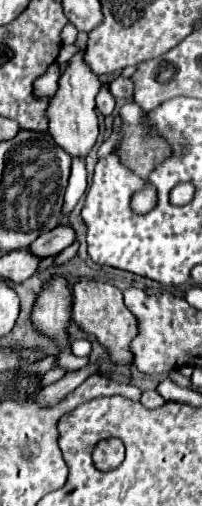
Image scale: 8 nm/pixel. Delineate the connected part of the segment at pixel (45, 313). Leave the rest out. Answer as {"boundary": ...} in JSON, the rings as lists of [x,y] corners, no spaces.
{"boundary":[[[56,276],[52,278],[44,290],[38,294],[34,312],[32,312],[32,324],[42,332],[52,336],[58,346],[58,366],[64,366],[68,372],[80,370],[89,362],[88,357],[77,357],[70,352],[70,340],[68,340],[68,324],[70,324],[70,292],[66,288],[66,278]]]}

